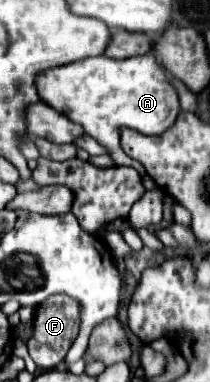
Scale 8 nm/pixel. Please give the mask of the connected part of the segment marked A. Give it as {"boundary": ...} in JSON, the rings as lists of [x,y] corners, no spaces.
{"boundary":[[[152,54],[126,60],[112,60],[106,56],[84,58],[72,62],[72,66],[58,66],[38,74],[36,88],[42,102],[84,126],[84,132],[108,150],[108,156],[116,165],[132,167],[142,176],[146,174],[142,164],[128,157],[121,148],[118,128],[126,126],[146,136],[162,134],[174,124],[176,114],[180,112],[178,94],[168,84],[162,66],[156,64]]]}

